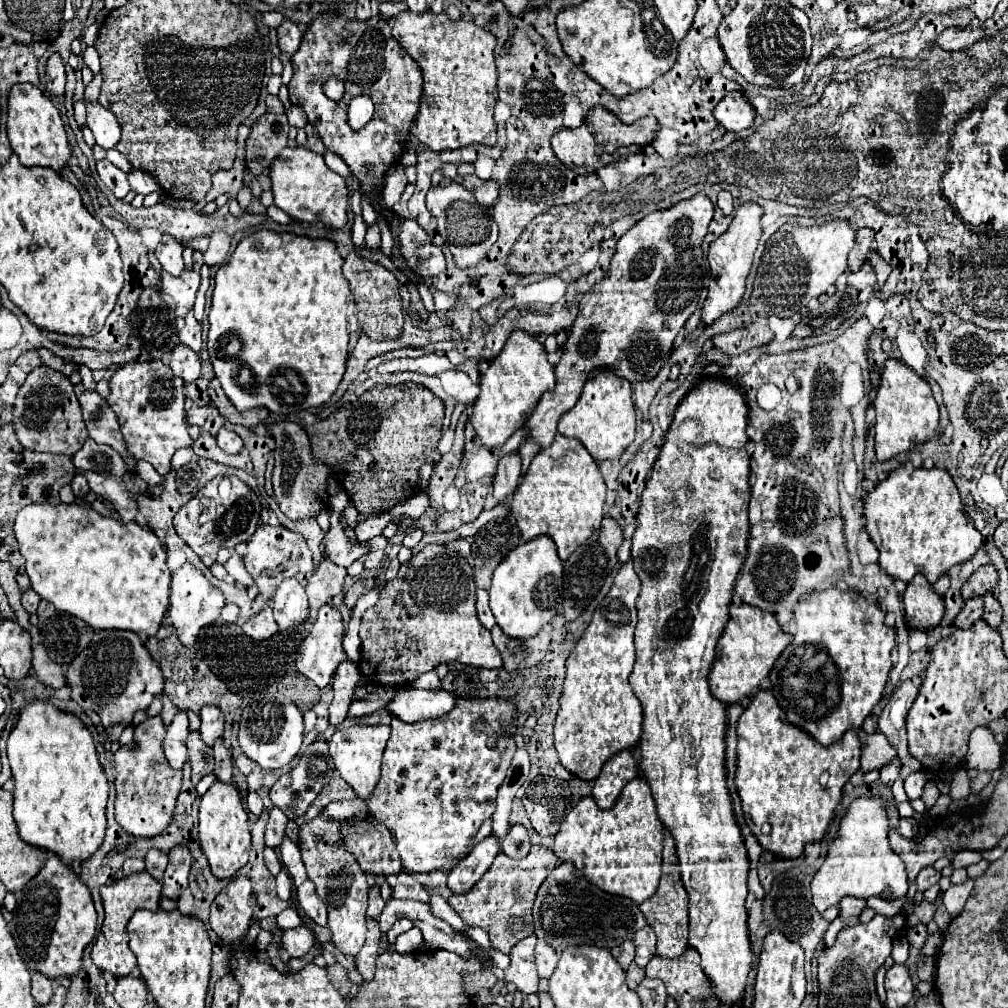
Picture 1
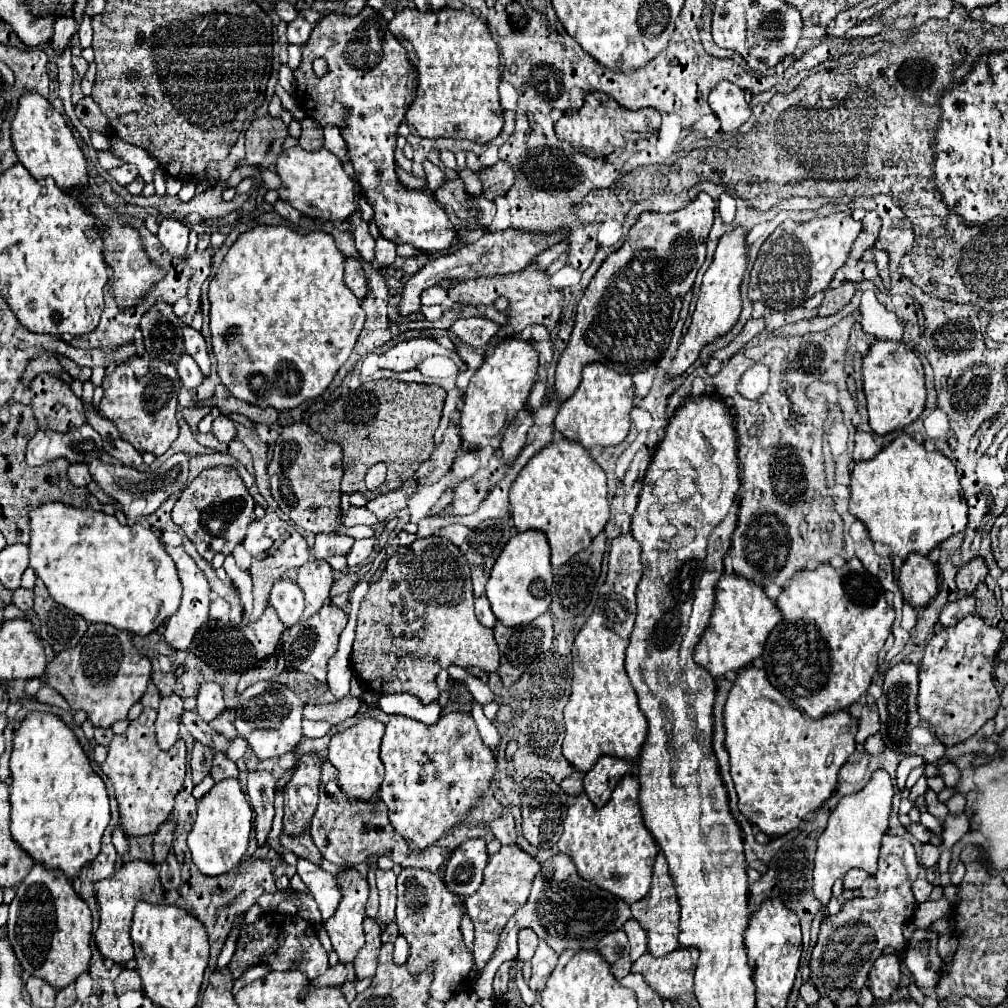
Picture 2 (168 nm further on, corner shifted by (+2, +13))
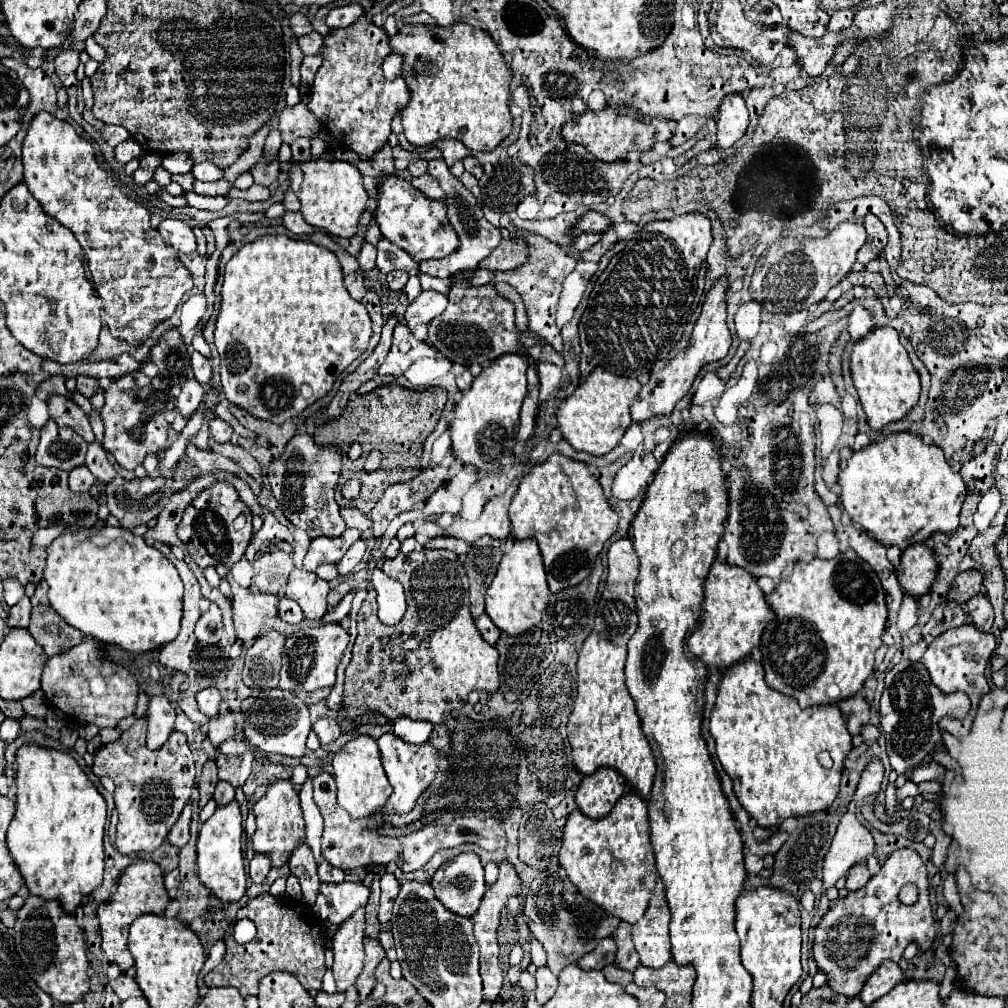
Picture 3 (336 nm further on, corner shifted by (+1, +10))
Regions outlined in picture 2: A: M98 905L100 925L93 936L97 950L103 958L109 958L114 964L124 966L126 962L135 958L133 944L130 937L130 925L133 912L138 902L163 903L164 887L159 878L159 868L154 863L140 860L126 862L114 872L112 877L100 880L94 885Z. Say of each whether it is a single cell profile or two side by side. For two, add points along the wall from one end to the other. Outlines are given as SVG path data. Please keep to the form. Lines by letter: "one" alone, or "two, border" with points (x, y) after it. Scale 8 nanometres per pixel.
A: one

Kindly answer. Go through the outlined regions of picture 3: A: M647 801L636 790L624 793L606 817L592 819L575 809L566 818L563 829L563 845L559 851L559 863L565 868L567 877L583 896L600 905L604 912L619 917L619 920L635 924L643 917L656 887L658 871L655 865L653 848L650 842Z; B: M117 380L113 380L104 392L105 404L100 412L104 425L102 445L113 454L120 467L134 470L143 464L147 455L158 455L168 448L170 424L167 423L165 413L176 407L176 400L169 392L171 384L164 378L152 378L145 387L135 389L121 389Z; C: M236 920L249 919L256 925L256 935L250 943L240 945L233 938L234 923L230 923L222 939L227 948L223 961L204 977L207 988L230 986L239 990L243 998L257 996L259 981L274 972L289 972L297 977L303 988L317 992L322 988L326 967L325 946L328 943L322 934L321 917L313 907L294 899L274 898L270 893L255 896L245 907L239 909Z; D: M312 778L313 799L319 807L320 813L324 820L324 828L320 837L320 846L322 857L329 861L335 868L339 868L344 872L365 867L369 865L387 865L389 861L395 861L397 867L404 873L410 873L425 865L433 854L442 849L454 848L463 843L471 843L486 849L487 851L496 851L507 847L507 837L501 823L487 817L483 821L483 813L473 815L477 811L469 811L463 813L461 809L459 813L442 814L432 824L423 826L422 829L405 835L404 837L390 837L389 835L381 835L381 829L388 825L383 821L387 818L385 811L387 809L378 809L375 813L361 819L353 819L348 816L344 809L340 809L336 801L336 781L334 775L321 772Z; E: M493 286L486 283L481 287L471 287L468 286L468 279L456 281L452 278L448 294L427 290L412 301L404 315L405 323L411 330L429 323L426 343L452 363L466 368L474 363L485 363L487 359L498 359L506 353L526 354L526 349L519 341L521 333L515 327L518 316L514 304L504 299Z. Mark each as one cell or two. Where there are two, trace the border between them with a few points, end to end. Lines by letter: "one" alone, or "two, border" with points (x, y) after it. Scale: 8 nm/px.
A: one
B: one
C: one
D: one
E: two, border (448, 294), (446, 307), (429, 323)

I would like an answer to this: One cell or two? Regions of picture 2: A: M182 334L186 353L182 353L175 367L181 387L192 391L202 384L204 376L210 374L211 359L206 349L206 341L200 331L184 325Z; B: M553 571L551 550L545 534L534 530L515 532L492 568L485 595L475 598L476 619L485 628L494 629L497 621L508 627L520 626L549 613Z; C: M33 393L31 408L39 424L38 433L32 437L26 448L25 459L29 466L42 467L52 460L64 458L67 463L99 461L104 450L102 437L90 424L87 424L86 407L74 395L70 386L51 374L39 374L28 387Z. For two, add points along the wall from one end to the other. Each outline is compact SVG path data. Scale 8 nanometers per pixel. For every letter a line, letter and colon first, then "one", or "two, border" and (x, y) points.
A: two, border (186, 353), (193, 359), (204, 375)
B: two, border (485, 594), (491, 607), (491, 612), (497, 620)
C: two, border (86, 424), (78, 425), (64, 432), (44, 427), (39, 429)

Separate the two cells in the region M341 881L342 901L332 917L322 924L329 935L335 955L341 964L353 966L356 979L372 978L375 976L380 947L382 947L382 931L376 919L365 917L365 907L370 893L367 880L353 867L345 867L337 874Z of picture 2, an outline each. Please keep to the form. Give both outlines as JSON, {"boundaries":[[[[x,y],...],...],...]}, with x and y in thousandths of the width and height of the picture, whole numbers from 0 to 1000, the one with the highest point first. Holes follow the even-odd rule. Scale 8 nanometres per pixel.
{"boundaries":[[[[342,860],[340,864],[334,867],[338,874],[339,894],[336,895],[335,902],[329,910],[322,913],[319,917],[326,928],[332,947],[335,948],[335,954],[341,957],[350,957],[351,951],[361,939],[362,928],[360,925],[360,913],[362,913],[362,900],[367,886],[364,873],[350,860]]],[[[362,910],[360,913],[360,925],[362,928],[361,939],[356,942],[351,951],[350,961],[353,963],[353,971],[369,970],[372,968],[377,939],[379,939],[379,924],[373,912]]]]}

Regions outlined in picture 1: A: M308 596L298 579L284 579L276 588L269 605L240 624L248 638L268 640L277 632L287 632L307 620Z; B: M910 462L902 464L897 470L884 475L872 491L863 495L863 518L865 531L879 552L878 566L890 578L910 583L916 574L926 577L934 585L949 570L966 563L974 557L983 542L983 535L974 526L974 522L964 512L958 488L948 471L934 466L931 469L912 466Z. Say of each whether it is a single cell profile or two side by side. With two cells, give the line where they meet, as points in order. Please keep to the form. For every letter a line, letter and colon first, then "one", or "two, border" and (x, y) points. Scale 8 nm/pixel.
A: two, border (269, 603), (273, 619), (279, 631)
B: one

